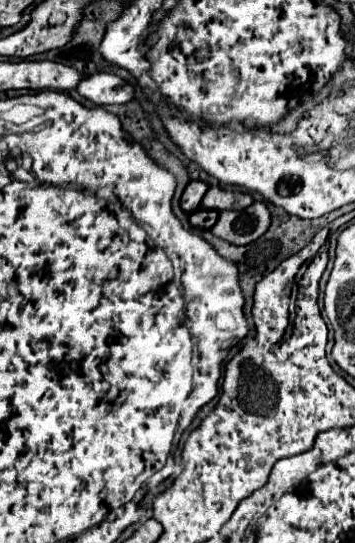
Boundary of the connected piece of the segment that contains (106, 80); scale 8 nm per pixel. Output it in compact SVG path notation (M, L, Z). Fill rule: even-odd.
M93 73L91 77L79 83L77 91L79 95L93 101L95 105L129 103L135 97L133 85L125 83L121 77L111 75L111 73Z

